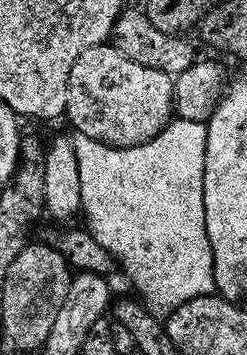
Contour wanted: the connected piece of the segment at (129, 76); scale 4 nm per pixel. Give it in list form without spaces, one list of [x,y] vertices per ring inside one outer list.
[[[113,45],[92,47],[87,49],[75,61],[71,69],[71,81],[67,89],[67,109],[65,115],[73,122],[78,136],[106,143],[109,147],[127,148],[142,146],[165,132],[165,128],[175,119],[173,105],[173,88],[175,79],[165,72],[136,64],[131,58],[124,56]]]

